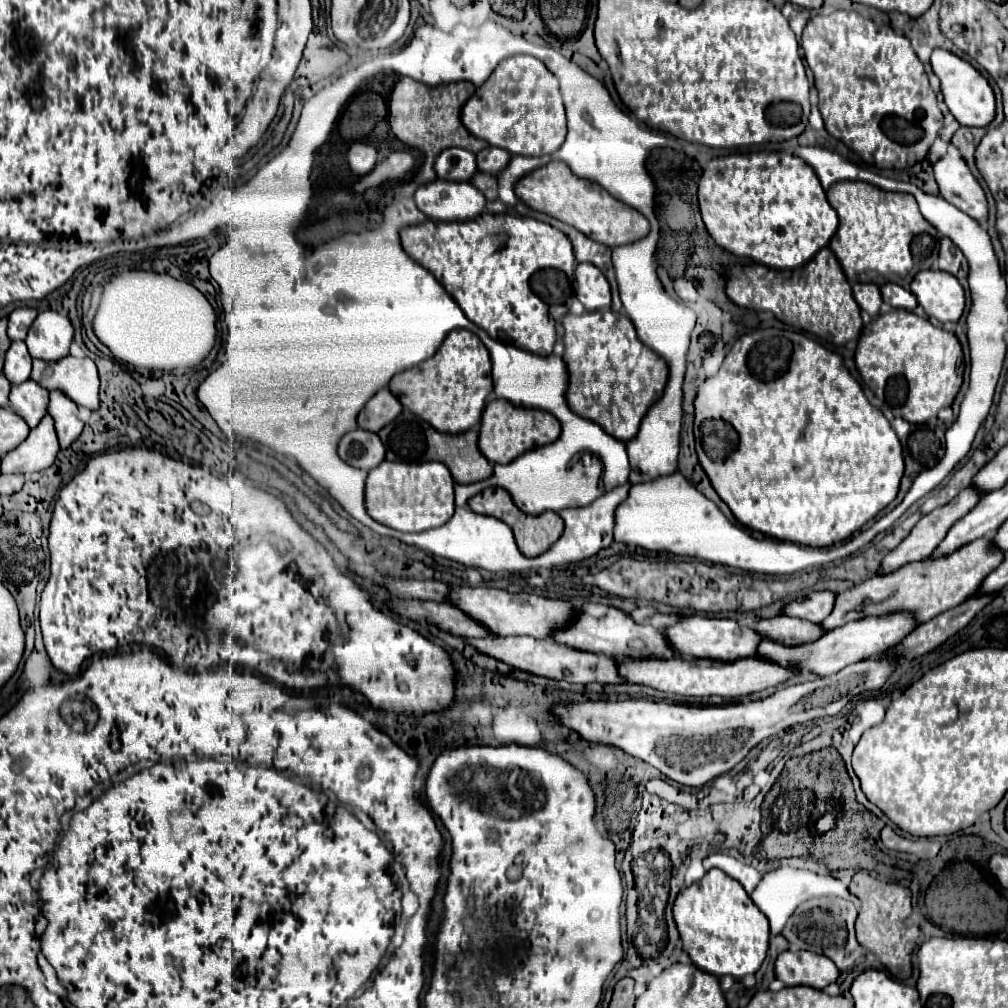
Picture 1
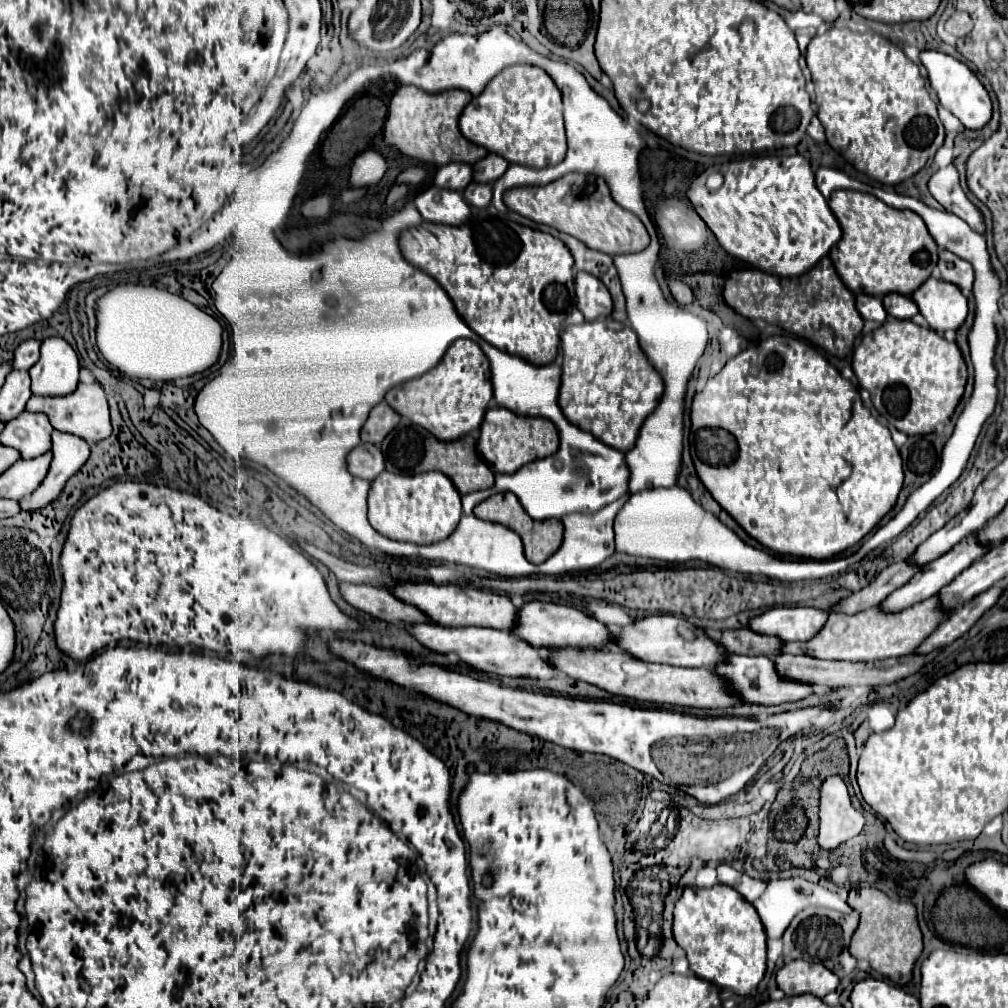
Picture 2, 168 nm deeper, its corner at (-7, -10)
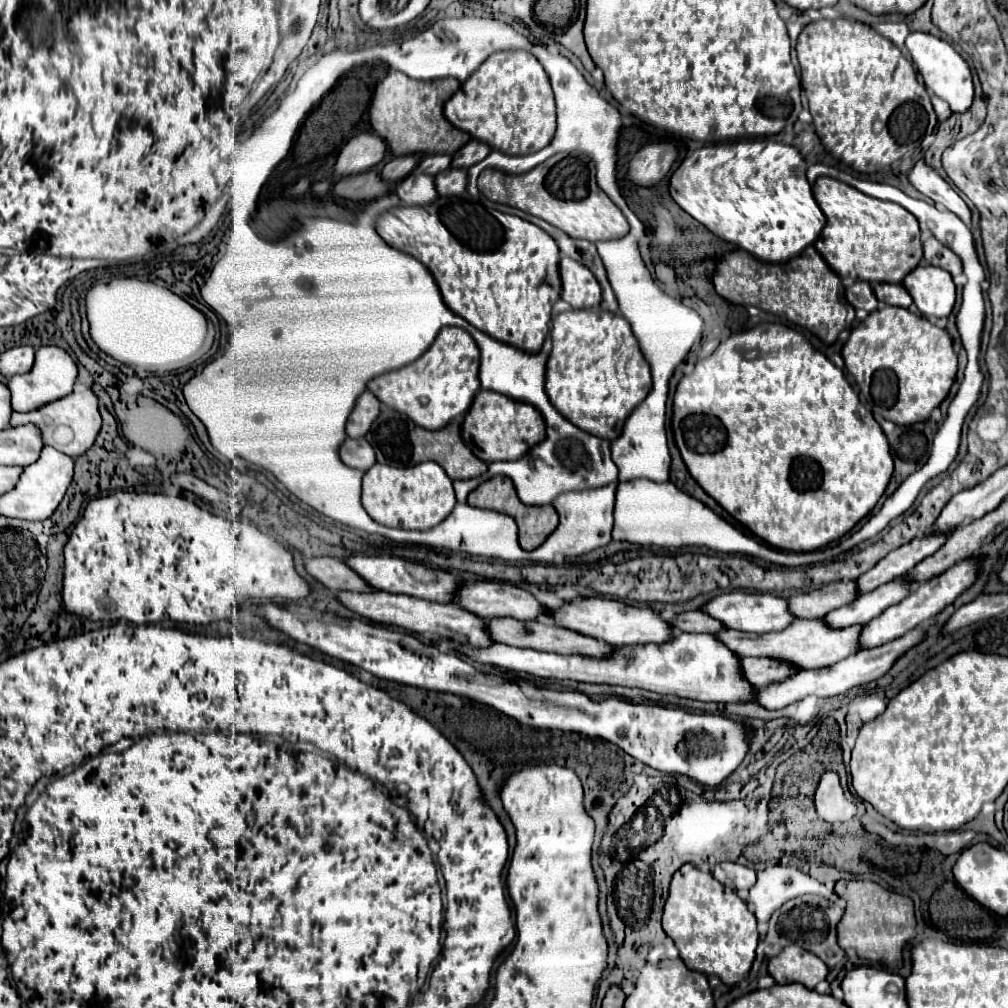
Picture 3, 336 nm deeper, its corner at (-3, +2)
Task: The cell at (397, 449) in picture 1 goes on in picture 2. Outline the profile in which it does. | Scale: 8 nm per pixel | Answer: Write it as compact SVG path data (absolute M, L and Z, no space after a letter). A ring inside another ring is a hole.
M402 419L400 425L382 441L382 453L386 457L386 471L400 473L400 475L418 475L426 471L440 471L458 489L460 495L482 491L494 487L494 471L480 459L476 451L476 433L466 435L458 441L438 441L430 431L410 423L408 419Z

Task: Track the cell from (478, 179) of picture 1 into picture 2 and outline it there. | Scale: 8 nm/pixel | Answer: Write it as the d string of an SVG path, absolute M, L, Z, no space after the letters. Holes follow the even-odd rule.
M470 183L464 189L464 199L476 209L488 209L490 203L492 203L492 185Z

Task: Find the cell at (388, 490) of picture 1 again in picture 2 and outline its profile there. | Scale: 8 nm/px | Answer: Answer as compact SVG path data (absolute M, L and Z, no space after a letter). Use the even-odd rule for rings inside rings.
M384 471L372 481L368 495L368 521L384 537L396 541L412 541L420 545L446 539L462 517L460 493L454 483L438 471L422 475L394 475Z

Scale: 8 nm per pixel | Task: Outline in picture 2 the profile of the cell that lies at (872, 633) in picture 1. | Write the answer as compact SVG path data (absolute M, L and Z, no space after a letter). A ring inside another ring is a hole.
M730 655L728 663L718 665L716 673L730 679L734 693L744 703L760 703L760 705L780 705L788 701L800 701L814 693L814 687L806 687L806 683L790 683L782 679L778 671L774 671L774 661L768 657L746 657L746 655Z

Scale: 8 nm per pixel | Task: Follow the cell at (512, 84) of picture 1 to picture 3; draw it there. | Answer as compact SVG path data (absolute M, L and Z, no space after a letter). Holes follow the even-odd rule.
M498 51L490 55L476 69L476 75L470 75L470 79L460 85L460 91L446 101L444 115L450 119L450 123L454 123L454 127L466 131L472 139L482 141L506 155L534 153L546 147L556 131L556 105L550 81L538 59L526 51Z

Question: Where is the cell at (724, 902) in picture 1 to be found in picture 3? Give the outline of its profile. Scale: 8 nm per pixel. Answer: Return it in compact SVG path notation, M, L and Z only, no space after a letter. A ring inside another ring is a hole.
M690 863L674 873L662 927L666 935L674 939L686 967L704 975L718 975L726 985L736 985L748 975L758 945L756 917L730 887L716 881L710 873Z

